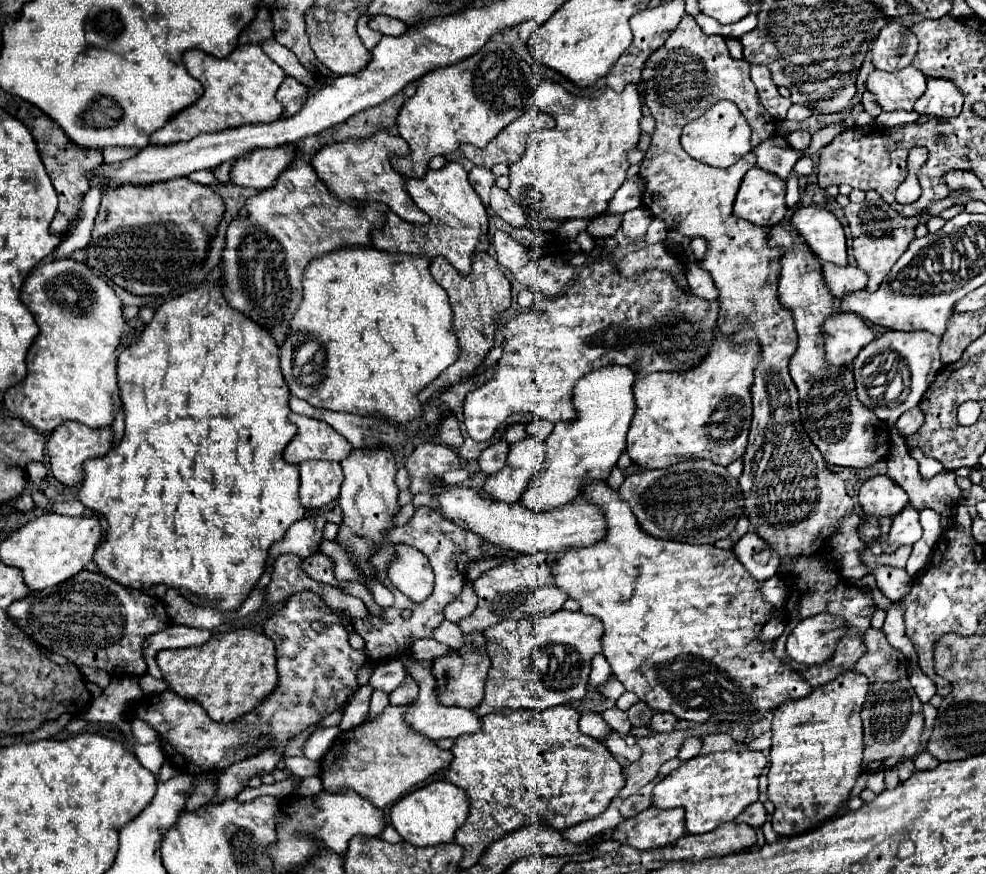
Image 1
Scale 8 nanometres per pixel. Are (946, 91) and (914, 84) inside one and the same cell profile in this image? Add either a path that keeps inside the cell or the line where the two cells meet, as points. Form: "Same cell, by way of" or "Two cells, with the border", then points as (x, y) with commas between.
Two cells, with the border (913, 111), (913, 106), (915, 105), (915, 102), (919, 98), (921, 98), (921, 96), (923, 96), (923, 94), (925, 94), (926, 92), (928, 77)

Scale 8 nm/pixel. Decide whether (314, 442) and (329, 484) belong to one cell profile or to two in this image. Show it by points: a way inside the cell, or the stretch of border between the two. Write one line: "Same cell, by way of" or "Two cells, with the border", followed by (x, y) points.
Two cells, with the border (298, 465), (301, 462), (304, 462), (305, 460), (312, 459), (328, 460), (341, 463)

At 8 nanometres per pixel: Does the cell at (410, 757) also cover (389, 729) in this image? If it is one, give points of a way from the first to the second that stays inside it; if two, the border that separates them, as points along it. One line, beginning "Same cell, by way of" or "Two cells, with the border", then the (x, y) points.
Same cell, by way of (403, 741)

